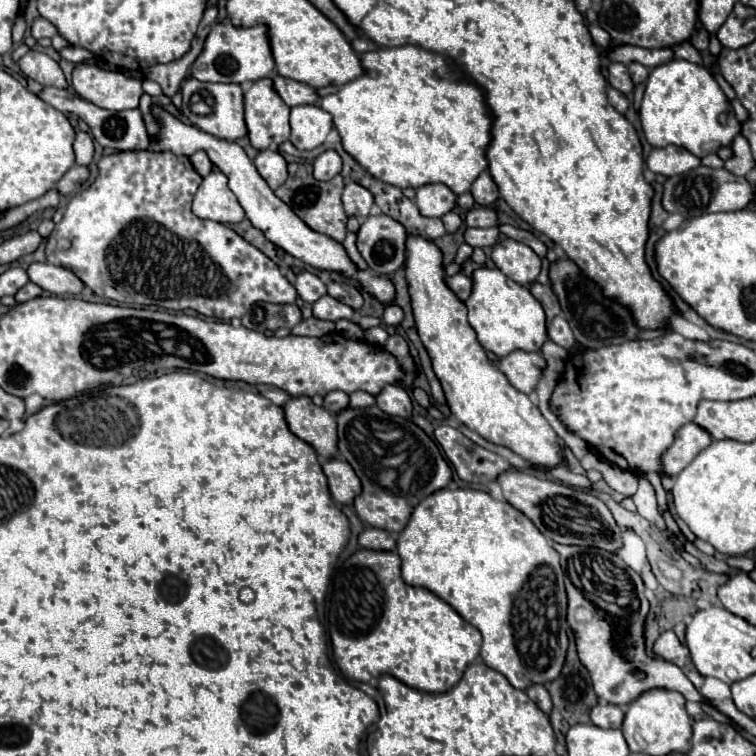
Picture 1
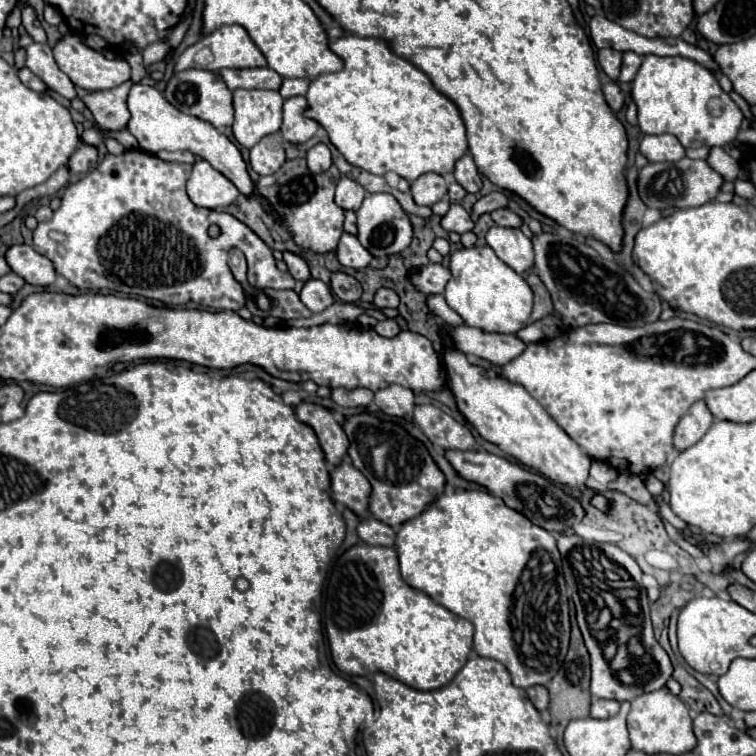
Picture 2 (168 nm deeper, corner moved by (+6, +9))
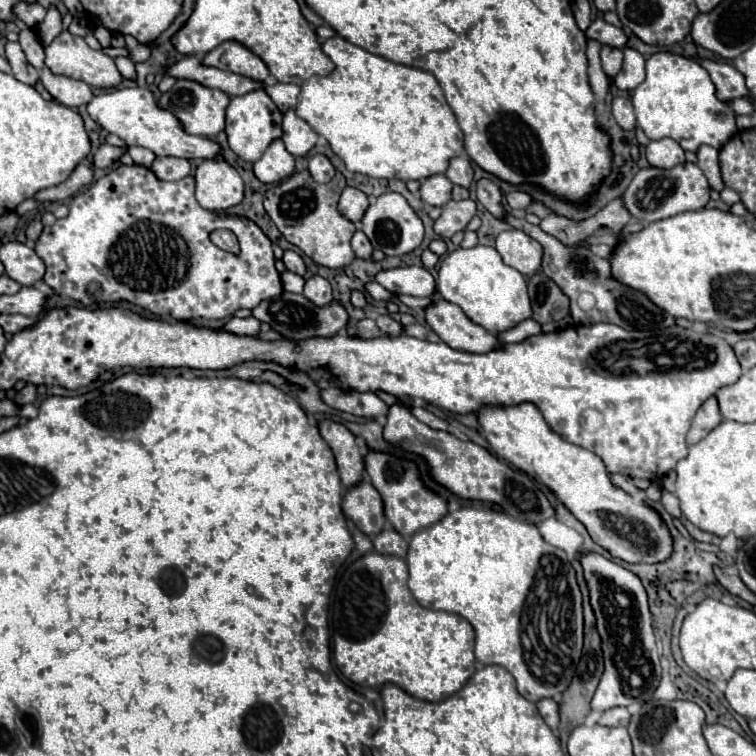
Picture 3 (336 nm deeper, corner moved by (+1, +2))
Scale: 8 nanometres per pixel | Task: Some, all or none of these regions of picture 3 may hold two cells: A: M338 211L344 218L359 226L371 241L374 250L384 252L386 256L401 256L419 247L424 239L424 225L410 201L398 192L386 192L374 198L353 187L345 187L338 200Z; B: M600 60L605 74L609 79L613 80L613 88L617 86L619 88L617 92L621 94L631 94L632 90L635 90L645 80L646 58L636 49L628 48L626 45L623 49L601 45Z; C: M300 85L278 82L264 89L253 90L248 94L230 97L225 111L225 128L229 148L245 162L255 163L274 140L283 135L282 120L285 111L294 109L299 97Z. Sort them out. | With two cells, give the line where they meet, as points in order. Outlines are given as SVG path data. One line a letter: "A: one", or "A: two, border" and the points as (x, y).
A: two, border (371, 198), (360, 219), (359, 225)
B: two, border (623, 49), (621, 67), (613, 79)
C: two, border (264, 89), (273, 102), (283, 115)

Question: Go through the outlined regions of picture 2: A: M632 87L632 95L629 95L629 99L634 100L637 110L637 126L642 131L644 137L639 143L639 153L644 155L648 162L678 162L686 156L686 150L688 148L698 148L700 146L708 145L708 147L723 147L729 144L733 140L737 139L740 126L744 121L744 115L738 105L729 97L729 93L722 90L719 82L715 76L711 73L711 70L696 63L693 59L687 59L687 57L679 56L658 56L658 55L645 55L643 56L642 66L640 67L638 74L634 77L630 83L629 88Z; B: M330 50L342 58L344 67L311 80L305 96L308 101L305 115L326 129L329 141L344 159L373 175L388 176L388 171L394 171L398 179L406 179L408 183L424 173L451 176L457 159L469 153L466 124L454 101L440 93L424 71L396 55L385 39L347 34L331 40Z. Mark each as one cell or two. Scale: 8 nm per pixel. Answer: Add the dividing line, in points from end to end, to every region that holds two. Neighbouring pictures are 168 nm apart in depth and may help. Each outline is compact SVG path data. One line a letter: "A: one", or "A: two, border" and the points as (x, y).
A: two, border (644, 136), (646, 134), (669, 132), (679, 140), (685, 150)
B: one

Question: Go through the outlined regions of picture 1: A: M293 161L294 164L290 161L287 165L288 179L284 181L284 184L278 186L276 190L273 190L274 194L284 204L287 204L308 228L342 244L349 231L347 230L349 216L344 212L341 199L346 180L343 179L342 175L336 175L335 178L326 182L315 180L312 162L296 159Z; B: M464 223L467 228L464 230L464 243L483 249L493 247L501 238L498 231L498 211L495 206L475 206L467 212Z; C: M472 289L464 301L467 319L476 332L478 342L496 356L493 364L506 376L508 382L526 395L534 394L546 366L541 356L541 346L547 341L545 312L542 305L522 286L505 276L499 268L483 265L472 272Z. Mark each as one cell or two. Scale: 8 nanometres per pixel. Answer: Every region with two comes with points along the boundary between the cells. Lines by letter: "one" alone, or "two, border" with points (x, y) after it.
A: one
B: two, border (467, 227), (482, 227), (497, 227)
C: two, border (540, 353), (538, 351), (514, 349), (506, 355), (496, 357)

